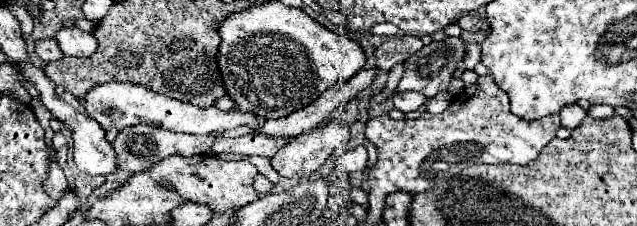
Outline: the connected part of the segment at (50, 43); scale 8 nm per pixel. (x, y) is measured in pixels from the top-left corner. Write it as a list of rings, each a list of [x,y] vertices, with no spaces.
[[[51,38],[51,40],[39,40],[35,46],[35,52],[39,58],[43,58],[45,62],[55,62],[63,58],[63,52],[59,48],[59,44]]]

